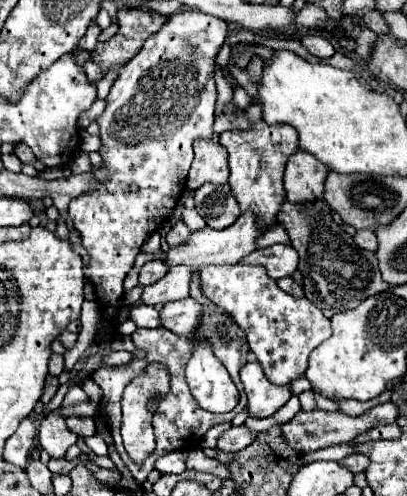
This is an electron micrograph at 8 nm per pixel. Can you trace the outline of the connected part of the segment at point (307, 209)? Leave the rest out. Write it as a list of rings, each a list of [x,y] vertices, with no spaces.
[[[323,197],[311,203],[283,201],[277,219],[277,223],[285,227],[293,249],[299,253],[299,271],[303,273],[305,297],[313,301],[323,311],[323,315],[331,317],[339,311],[353,309],[363,299],[377,295],[389,287],[381,279],[375,253],[361,253],[353,237],[349,237],[345,229],[333,221],[331,209]]]

